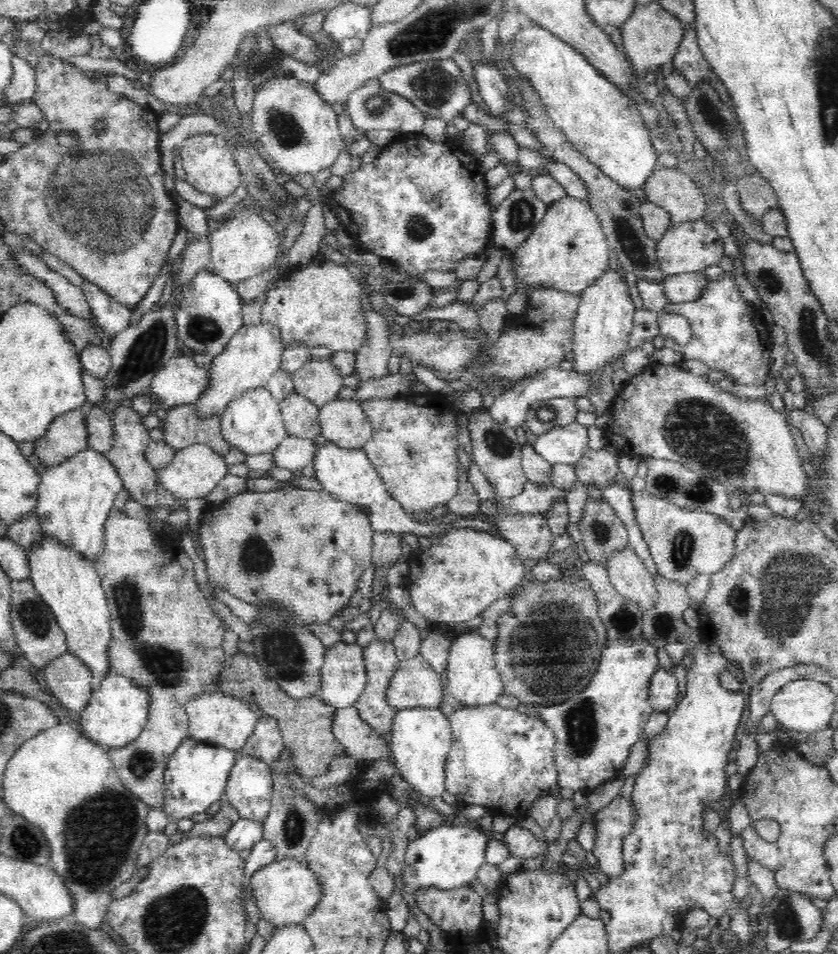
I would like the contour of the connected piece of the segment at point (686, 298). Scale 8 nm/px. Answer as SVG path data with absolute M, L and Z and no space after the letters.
M704 272L668 275L663 282L668 305L698 300L698 296L706 288L706 284L710 284L710 281Z

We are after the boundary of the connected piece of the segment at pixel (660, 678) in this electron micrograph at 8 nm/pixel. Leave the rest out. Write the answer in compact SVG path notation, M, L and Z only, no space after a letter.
M658 666L652 675L649 686L648 703L655 712L667 712L676 702L678 683L672 671Z

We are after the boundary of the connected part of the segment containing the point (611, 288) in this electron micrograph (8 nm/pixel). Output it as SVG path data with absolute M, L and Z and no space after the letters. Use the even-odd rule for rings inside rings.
M608 267L592 286L585 288L579 299L579 307L574 320L572 336L572 369L589 375L603 369L617 359L628 344L633 327L633 316L637 311L628 293L624 272Z

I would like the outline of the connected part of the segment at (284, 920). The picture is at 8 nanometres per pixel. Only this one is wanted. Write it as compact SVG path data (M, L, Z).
M294 859L275 860L256 870L248 881L255 903L260 909L261 918L266 919L276 928L303 924L322 898L322 883L318 875L307 863Z

